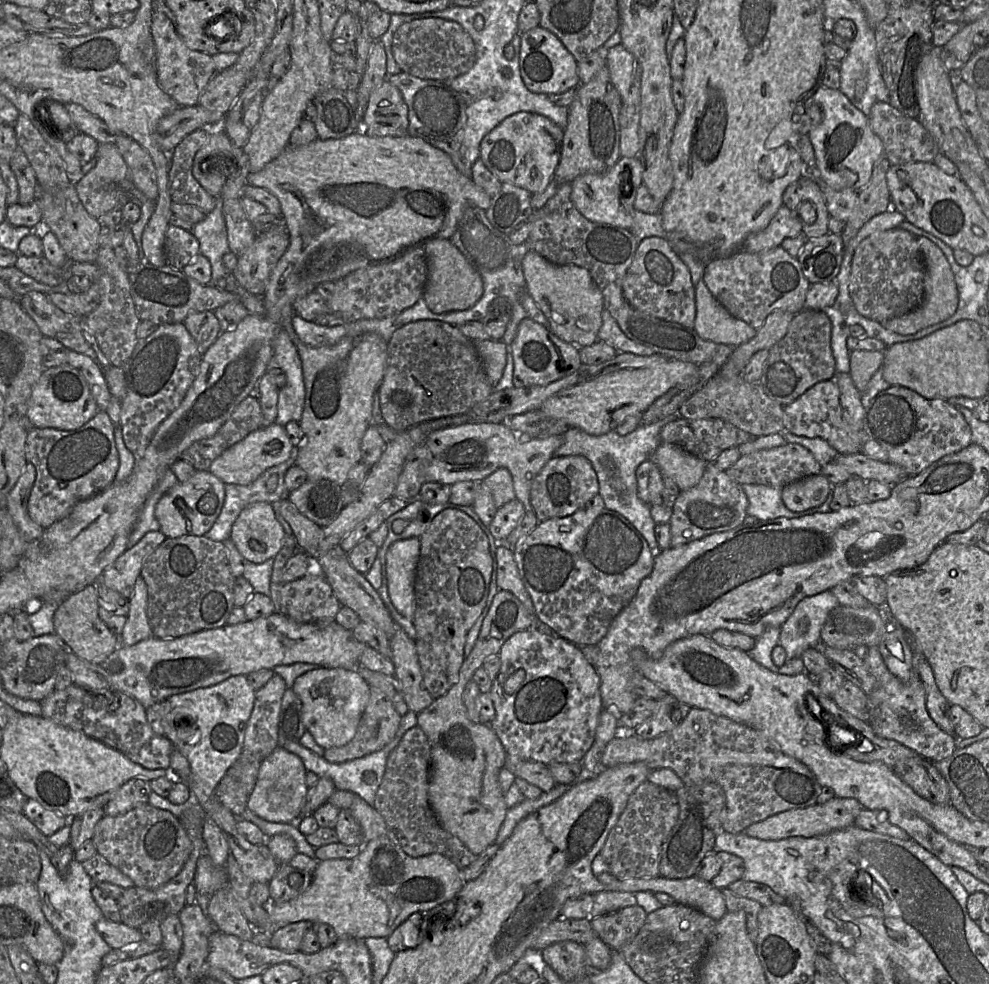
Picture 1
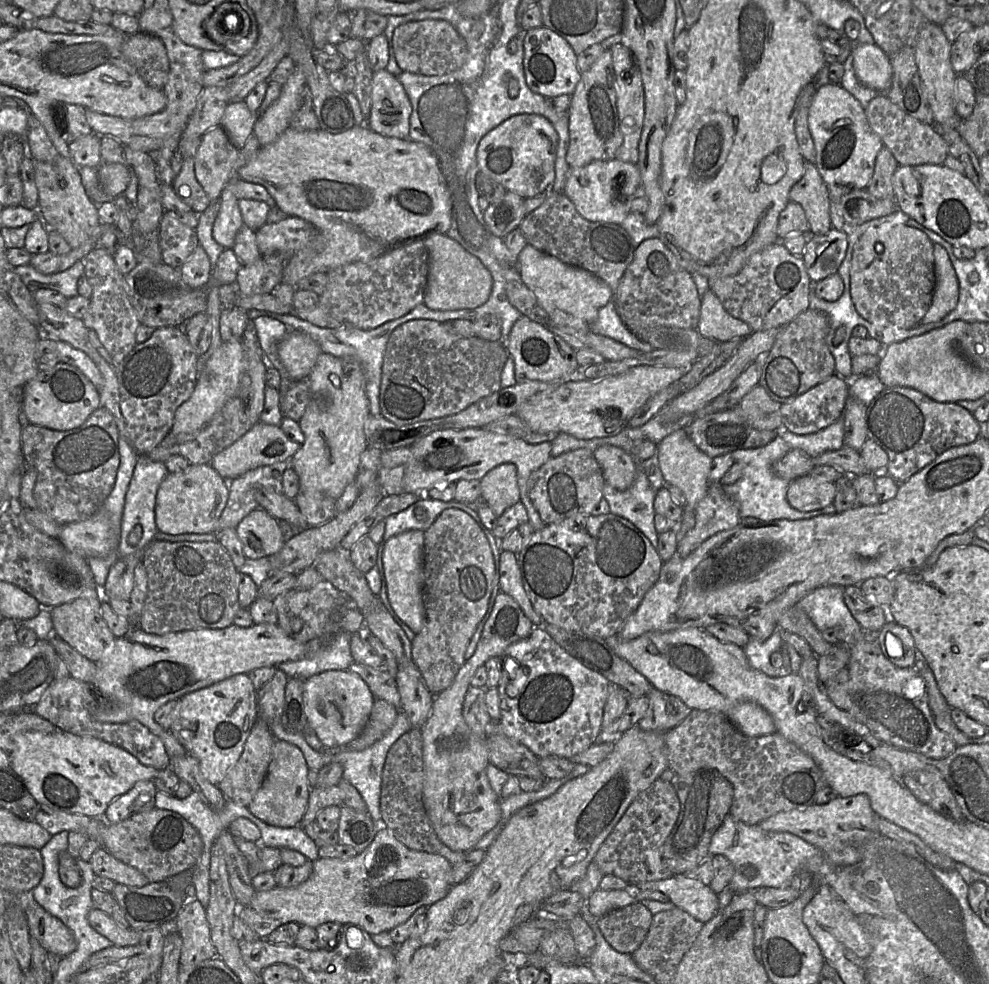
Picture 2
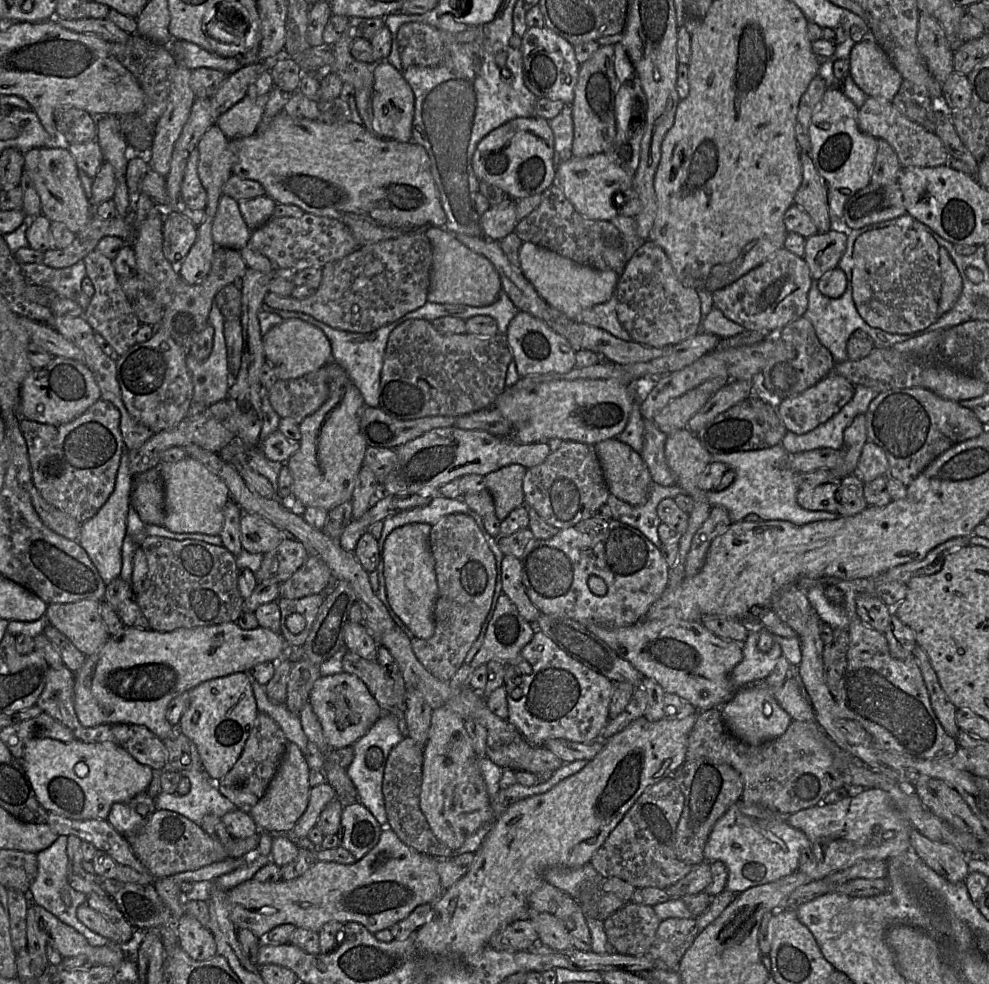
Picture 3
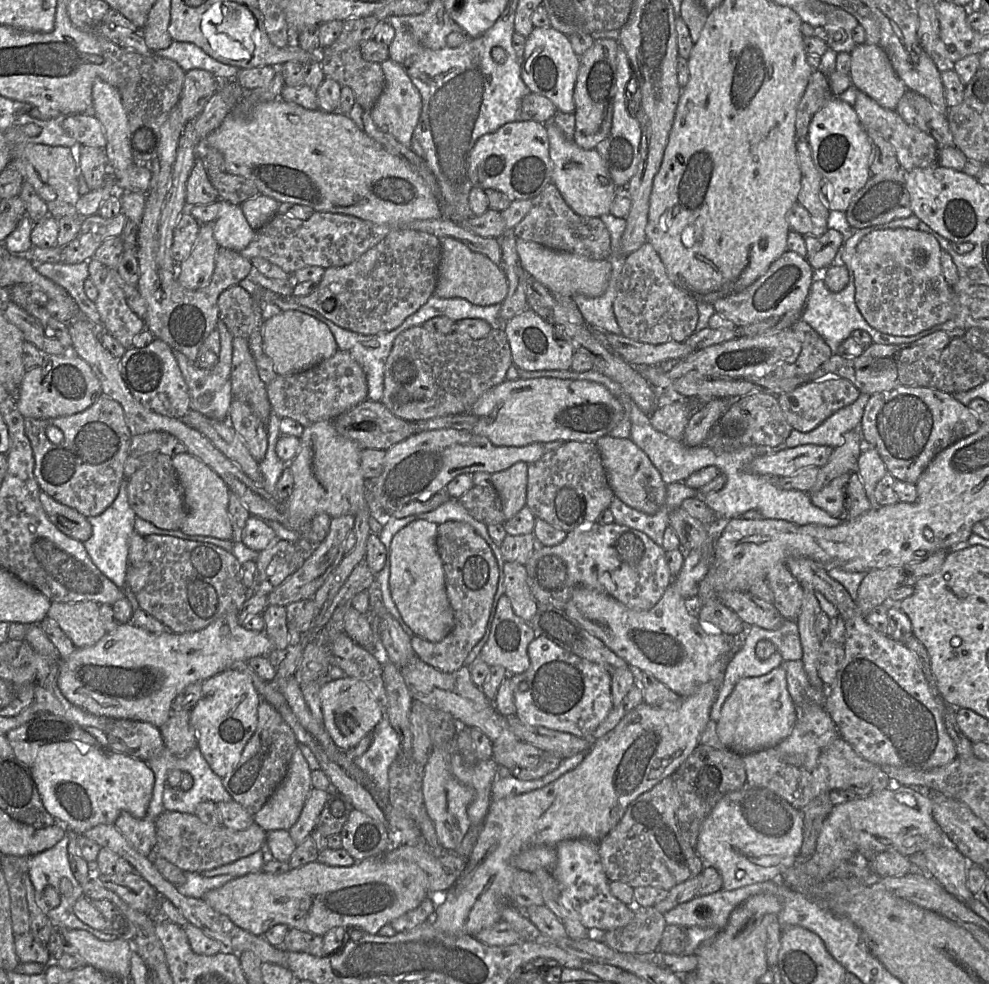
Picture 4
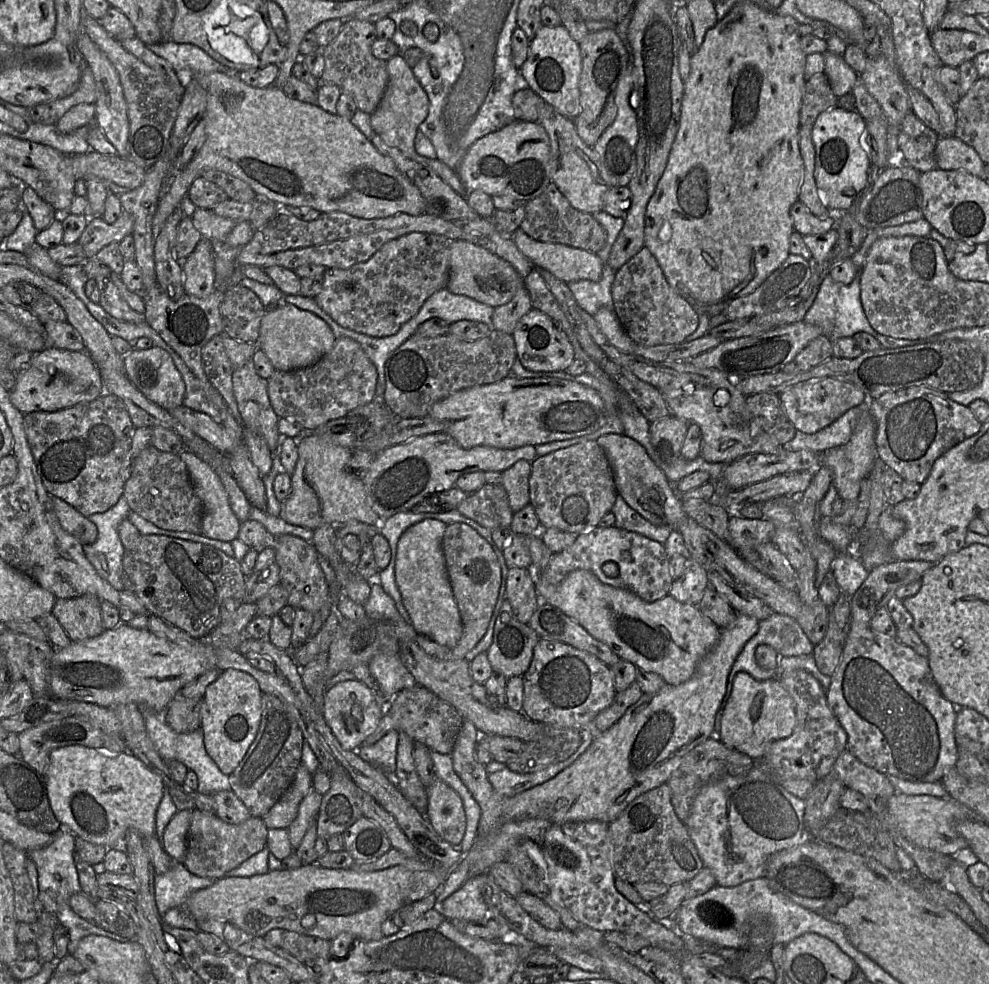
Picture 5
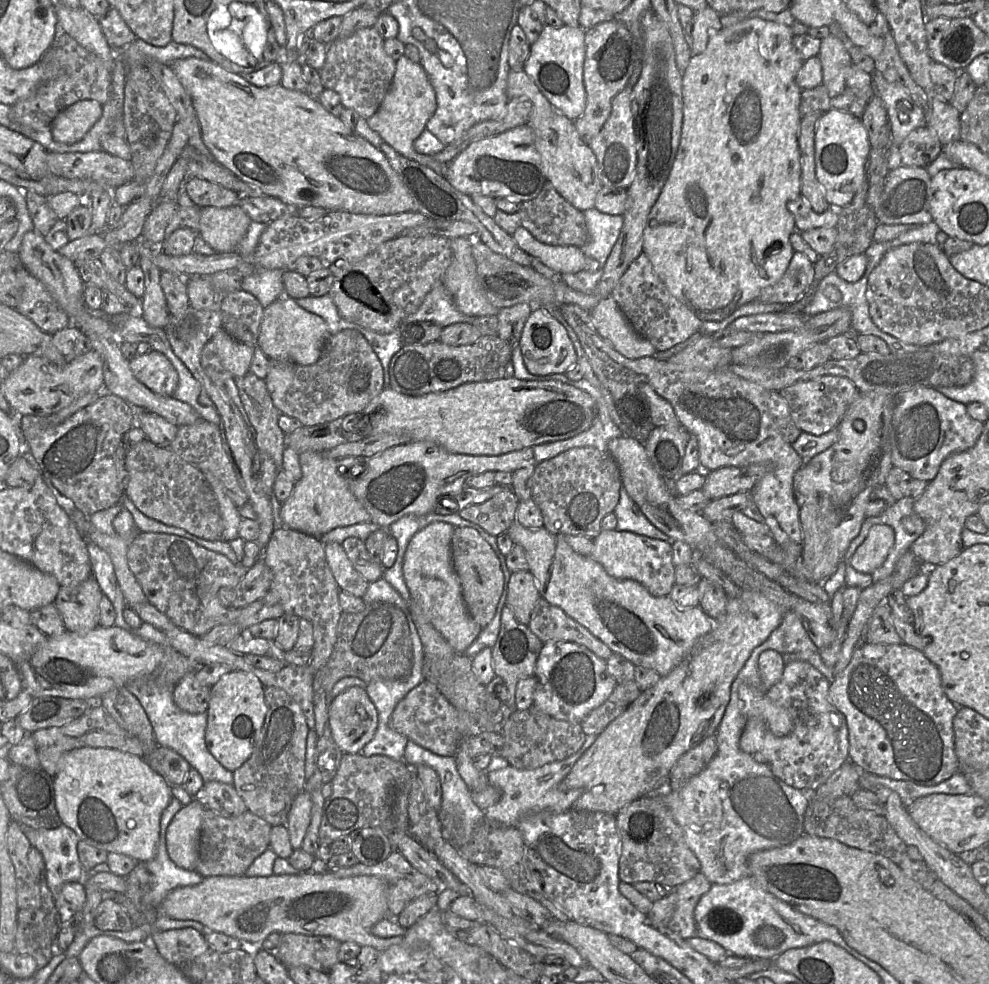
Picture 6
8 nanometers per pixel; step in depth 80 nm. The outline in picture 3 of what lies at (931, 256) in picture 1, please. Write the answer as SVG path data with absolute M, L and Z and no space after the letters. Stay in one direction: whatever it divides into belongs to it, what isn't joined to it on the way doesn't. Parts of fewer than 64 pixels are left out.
M939 248L939 266L942 278L941 295L938 303L939 317L948 312L962 291L962 279L948 251Z

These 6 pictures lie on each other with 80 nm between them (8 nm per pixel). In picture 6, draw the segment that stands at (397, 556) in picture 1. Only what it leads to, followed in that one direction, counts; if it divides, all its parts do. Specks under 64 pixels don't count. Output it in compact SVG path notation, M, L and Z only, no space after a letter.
M434 522L417 532L408 543L403 576L412 600L420 606L427 620L445 638L457 654L463 654L476 640L482 628L470 616L464 603L459 578L453 568L451 539L455 527Z

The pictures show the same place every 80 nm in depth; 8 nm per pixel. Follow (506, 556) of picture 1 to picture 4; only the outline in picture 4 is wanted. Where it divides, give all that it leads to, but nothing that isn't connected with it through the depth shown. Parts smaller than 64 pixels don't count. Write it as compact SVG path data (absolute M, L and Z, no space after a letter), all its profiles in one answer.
M504 562L504 594L510 600L515 615L529 623L538 604L531 594L524 565Z

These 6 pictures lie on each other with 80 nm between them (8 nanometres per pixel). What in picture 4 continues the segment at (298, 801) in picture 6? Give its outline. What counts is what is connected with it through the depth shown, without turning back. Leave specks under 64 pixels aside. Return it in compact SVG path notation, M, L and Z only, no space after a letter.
M312 788L298 820L289 829L289 833L297 846L307 836L311 835L312 831L316 828L317 821L328 800L329 794L330 791Z

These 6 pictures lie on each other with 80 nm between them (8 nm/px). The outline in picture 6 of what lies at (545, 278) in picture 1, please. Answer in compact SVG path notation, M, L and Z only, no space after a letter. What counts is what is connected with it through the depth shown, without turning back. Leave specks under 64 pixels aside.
M518 227L512 238L528 255L538 258L545 266L556 273L594 272L599 268L596 259L586 256L577 246L554 246L539 242L528 230Z

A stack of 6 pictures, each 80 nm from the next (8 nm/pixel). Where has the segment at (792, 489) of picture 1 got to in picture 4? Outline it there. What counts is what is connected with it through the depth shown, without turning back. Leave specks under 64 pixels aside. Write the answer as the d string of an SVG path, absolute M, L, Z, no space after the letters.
M850 473L843 474L818 492L810 493L812 504L835 518L842 518L845 514L846 486L849 478Z

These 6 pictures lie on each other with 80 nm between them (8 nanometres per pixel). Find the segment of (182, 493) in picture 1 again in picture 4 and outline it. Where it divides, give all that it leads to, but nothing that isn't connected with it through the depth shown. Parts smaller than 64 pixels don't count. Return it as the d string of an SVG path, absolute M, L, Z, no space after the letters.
M187 452L172 457L172 463L183 487L187 509L186 519L179 530L187 535L231 540L233 528L228 514L230 489L223 479L209 466Z

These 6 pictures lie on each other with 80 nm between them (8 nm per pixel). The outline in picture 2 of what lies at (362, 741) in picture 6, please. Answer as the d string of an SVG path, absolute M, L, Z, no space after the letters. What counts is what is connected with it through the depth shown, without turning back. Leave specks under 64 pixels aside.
M330 670L304 680L303 703L307 727L325 748L345 746L362 732L375 698L367 684L349 670Z

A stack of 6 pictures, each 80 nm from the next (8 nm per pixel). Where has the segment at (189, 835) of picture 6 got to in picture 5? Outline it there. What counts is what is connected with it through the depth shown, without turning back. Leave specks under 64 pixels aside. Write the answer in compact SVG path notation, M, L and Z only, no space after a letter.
M192 810L178 811L165 827L161 846L175 861L182 863L186 854L187 832L190 826Z

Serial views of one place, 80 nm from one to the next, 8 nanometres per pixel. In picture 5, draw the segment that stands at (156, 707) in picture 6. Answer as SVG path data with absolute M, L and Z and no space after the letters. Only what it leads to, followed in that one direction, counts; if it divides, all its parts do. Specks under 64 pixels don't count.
M143 710L147 733L159 756L165 761L177 760L183 763L189 770L194 771L198 778L197 793L212 795L219 791L230 790L228 775L220 771L205 750L203 732L200 727L190 733L178 733L165 722L164 712Z

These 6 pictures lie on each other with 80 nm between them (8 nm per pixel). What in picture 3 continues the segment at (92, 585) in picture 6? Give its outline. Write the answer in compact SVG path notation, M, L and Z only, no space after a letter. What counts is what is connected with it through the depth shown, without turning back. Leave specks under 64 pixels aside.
M96 599L72 603L49 604L46 617L52 626L64 634L85 656L97 652L110 635L100 615Z

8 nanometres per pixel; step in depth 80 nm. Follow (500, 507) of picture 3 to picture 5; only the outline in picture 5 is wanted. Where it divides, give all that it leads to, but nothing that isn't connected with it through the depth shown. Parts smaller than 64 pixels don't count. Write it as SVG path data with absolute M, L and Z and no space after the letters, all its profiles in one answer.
M518 460L507 470L501 472L501 485L507 492L509 505L517 513L530 504L529 478L531 462Z

